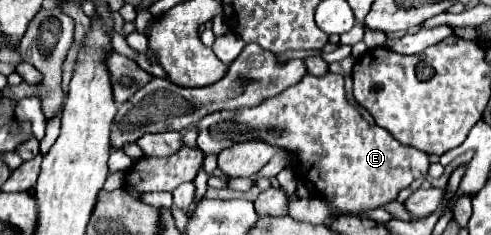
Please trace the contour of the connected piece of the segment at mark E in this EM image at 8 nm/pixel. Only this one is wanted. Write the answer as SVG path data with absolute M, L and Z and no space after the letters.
M327 72L323 76L311 76L307 74L301 82L295 86L283 90L283 94L277 94L275 98L267 98L267 102L261 102L255 108L241 110L219 110L215 114L209 114L201 120L197 146L205 154L219 154L221 150L245 142L245 140L261 140L271 146L279 146L291 154L297 156L297 178L303 182L309 182L315 190L315 196L321 196L321 200L333 210L333 216L343 214L355 214L361 216L361 212L375 210L379 206L385 206L397 198L397 194L407 188L415 178L427 176L429 170L429 156L419 152L417 148L403 146L397 142L387 130L369 124L357 106L353 106L343 90L343 76Z

